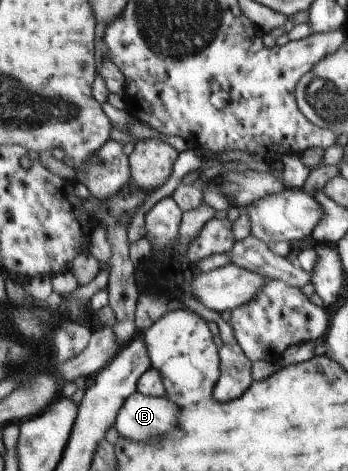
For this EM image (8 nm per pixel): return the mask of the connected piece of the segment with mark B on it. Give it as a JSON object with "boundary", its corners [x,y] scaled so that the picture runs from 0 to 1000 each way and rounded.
{"boundary":[[[388,830],[342,873],[330,904],[376,934],[440,934],[497,909],[514,862],[483,841],[417,841]]]}

